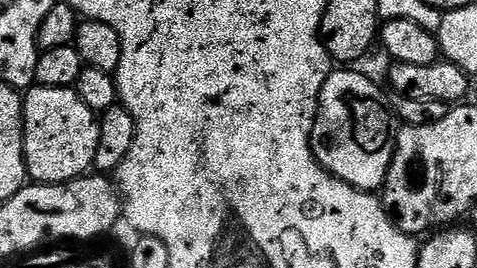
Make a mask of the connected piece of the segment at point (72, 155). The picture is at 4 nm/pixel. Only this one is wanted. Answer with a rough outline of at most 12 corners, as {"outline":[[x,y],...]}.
{"outline":[[76,89],[24,95],[25,172],[73,182],[94,169],[101,123]]}

